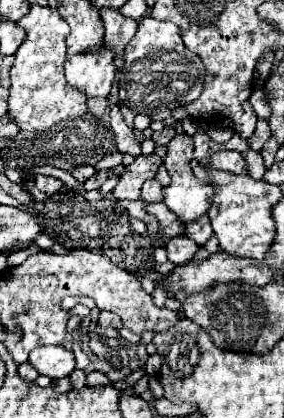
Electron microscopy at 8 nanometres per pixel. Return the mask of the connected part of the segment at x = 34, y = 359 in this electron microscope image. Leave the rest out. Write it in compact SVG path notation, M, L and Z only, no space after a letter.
M53 345L53 347L37 347L29 355L29 363L39 371L39 375L45 375L49 379L61 379L69 377L75 369L75 355L73 351Z

